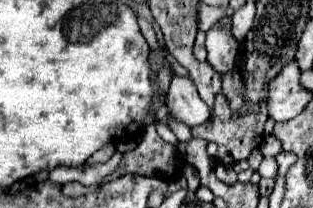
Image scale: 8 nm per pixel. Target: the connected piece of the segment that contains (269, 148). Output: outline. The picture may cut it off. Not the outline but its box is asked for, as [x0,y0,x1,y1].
[261,137,281,155]

